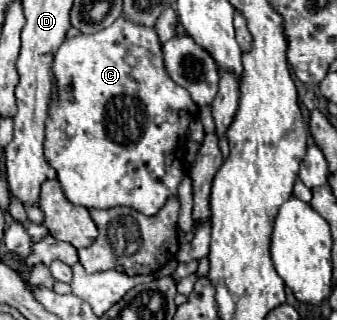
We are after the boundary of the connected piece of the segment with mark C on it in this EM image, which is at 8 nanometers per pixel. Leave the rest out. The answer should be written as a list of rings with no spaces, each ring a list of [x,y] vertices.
[[[120,16],[112,26],[96,34],[66,38],[50,70],[56,90],[54,102],[48,106],[44,148],[66,198],[86,208],[128,206],[146,216],[158,214],[166,200],[176,196],[178,184],[186,174],[182,164],[186,130],[196,118],[198,106],[189,93],[168,76],[156,30]]]

